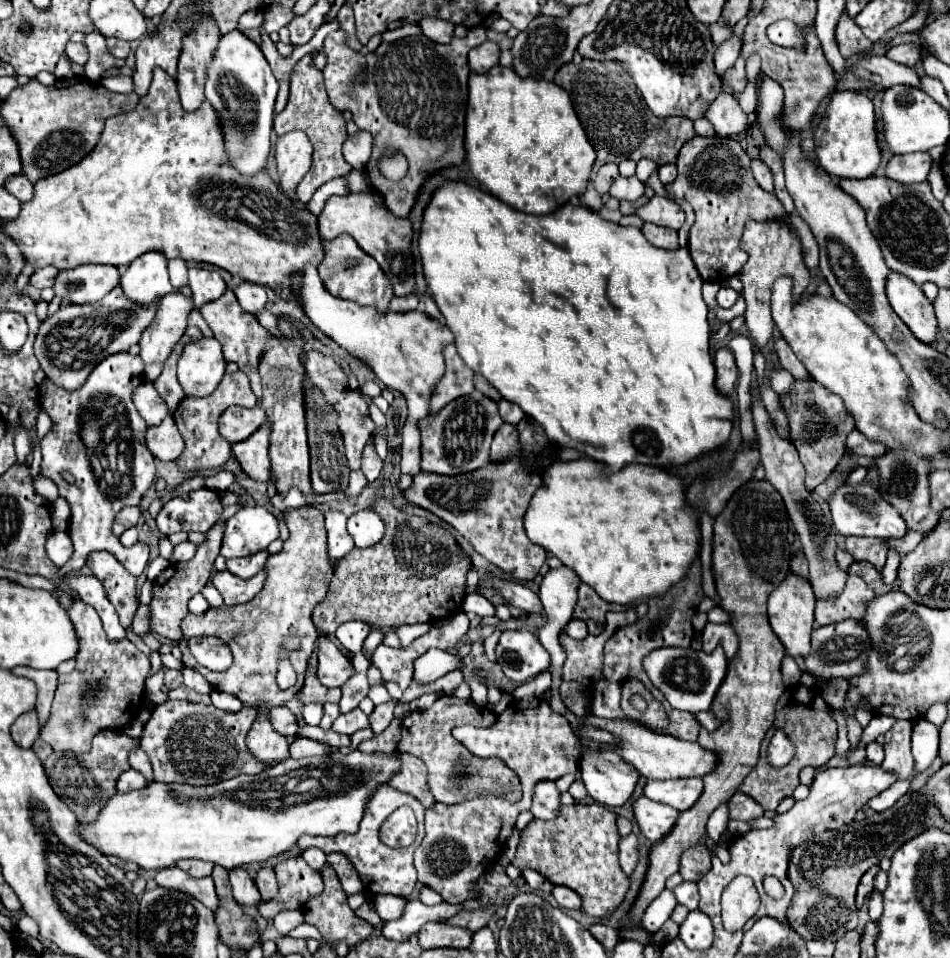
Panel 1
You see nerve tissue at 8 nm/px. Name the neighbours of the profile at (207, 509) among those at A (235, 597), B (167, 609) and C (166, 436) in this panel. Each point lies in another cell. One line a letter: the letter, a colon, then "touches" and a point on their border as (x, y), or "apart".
A: apart
B: touches (209, 528)
C: apart

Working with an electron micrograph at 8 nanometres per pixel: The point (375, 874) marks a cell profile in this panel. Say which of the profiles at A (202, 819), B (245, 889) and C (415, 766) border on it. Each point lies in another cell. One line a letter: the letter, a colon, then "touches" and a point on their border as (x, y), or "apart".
A: touches (359, 821)
B: touches (248, 874)
C: touches (408, 793)

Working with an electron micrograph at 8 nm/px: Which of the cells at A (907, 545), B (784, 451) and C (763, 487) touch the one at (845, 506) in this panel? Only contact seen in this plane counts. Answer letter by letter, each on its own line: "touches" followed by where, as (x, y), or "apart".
A: touches (899, 537)
B: touches (834, 527)
C: apart

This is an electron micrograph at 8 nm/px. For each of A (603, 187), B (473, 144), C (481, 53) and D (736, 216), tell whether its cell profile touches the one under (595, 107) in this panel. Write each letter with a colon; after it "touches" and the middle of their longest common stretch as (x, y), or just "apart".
A: touches (604, 164)
B: touches (579, 122)
C: apart
D: touches (682, 146)

